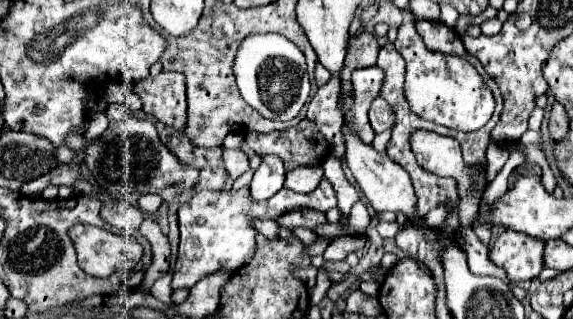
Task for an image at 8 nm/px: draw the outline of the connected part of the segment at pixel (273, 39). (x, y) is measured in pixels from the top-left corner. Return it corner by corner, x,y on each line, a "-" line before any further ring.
276,33
249,35
236,54
234,74
242,98
270,120
296,118
310,94
304,54
296,44

